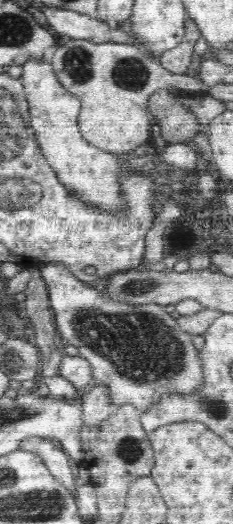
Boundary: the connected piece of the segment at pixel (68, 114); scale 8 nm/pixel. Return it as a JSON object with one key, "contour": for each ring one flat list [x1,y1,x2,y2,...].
{"contour":[[27,60,22,68,21,79,30,112,30,126,33,127,43,156,61,184,79,198,79,202,92,204,94,208,104,210,105,214,125,212,121,210,125,204,119,198,123,196,123,191,117,182,117,174,127,168,137,168,137,158,123,160,123,154,103,152,84,139,78,125,81,110,79,99,61,85,49,60]]}

